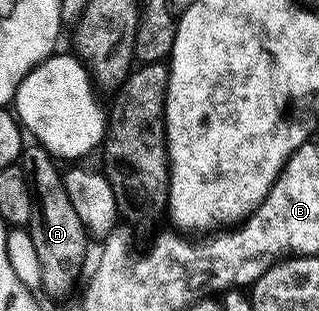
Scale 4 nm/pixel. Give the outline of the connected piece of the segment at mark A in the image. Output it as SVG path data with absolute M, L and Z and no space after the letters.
M38 145L24 146L19 152L17 166L25 173L27 184L31 190L31 222L29 230L33 237L33 249L37 249L37 257L41 260L42 290L55 295L63 291L79 275L79 266L87 251L89 234L83 227L81 218L73 209L72 202L63 184L64 176L57 166L56 160L43 147Z

